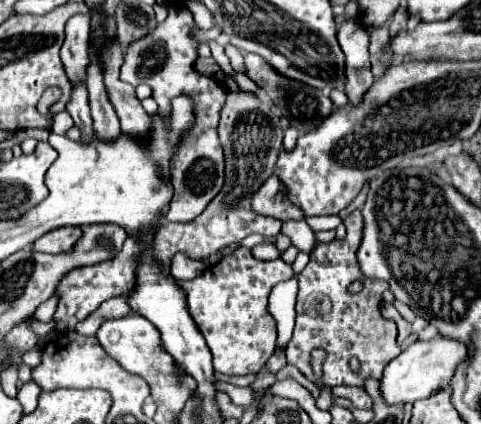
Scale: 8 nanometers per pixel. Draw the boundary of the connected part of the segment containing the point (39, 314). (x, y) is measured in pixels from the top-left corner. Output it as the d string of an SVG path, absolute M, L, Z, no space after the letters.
M54 293L48 301L44 301L38 309L36 309L36 313L32 315L34 319L38 319L38 321L52 321L52 317L54 317L54 311L56 311L56 305L58 305L58 295Z

